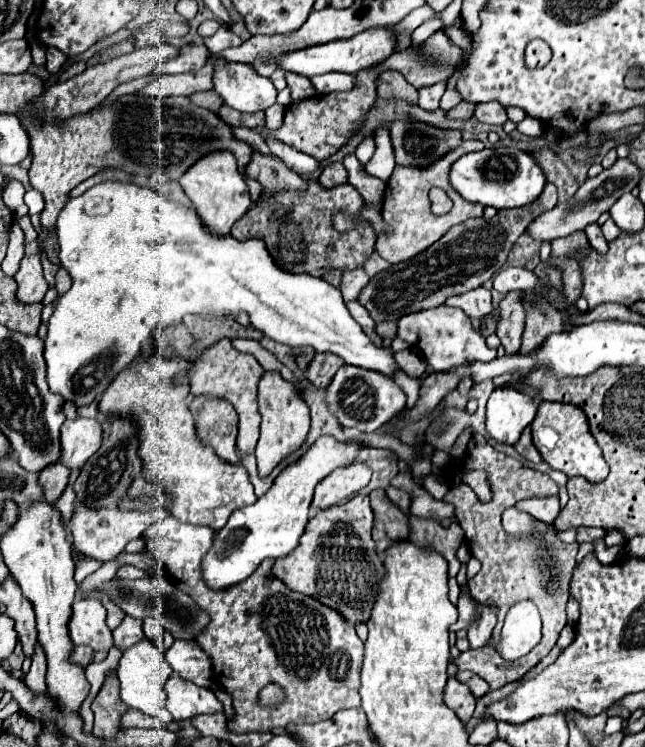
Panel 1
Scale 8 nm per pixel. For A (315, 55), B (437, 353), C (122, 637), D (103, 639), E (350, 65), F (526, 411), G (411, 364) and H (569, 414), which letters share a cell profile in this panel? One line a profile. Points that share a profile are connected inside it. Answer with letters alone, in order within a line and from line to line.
A E
B
C
D
F
G
H

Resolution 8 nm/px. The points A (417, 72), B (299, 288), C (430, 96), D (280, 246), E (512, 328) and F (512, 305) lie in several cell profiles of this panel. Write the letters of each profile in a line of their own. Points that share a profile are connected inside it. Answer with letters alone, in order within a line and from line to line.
A
B
C
D
E F

